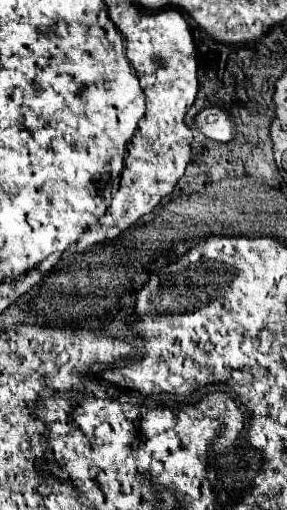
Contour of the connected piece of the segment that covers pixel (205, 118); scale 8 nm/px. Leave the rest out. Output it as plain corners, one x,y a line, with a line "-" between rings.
206,107
196,115
196,123
208,139
226,143
234,139
234,121
220,107

